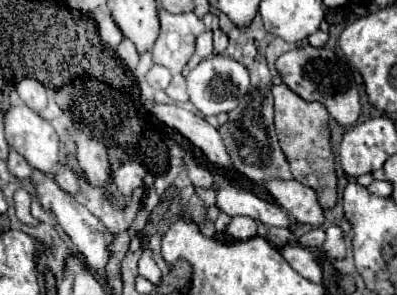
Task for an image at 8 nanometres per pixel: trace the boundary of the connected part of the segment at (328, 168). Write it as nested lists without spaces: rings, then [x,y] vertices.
[[[285,84],[273,86],[271,92],[275,96],[275,132],[279,136],[281,150],[287,156],[293,178],[301,180],[303,184],[309,184],[317,192],[323,210],[331,210],[337,202],[337,176],[331,154],[333,150],[327,108],[319,102],[301,100]]]

